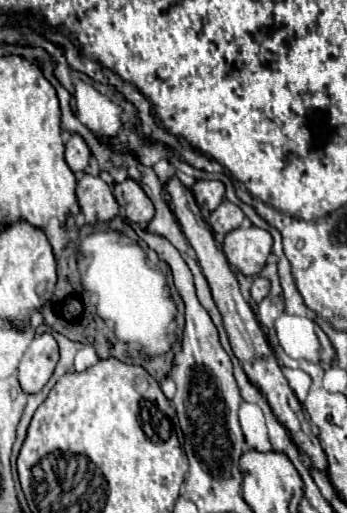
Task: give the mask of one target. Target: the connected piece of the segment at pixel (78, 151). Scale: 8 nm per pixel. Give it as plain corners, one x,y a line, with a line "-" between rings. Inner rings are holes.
72,135
72,139
66,143
66,163
74,173
80,173
88,167
90,161
90,149
84,143
80,135

